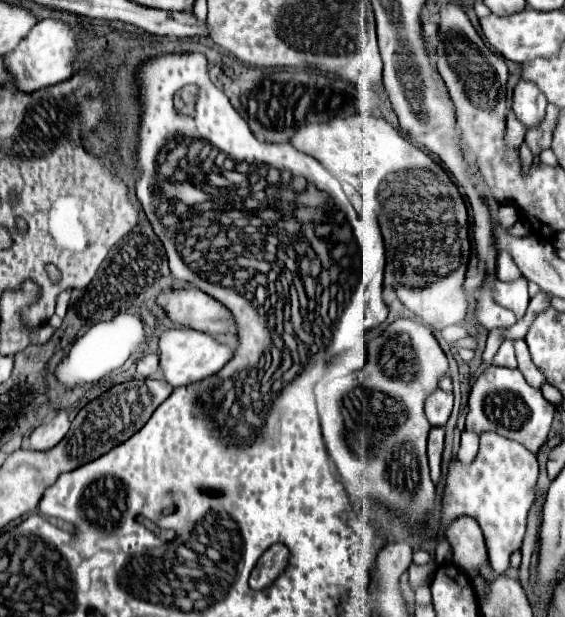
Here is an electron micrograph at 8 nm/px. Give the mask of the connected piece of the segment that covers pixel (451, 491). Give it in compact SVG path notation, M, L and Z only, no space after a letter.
M482 433L480 451L472 465L462 465L458 461L450 463L442 501L442 525L448 525L460 515L474 517L484 533L492 571L503 574L510 567L512 551L518 549L514 545L522 545L528 511L534 503L536 481L538 461L534 453L496 433Z

